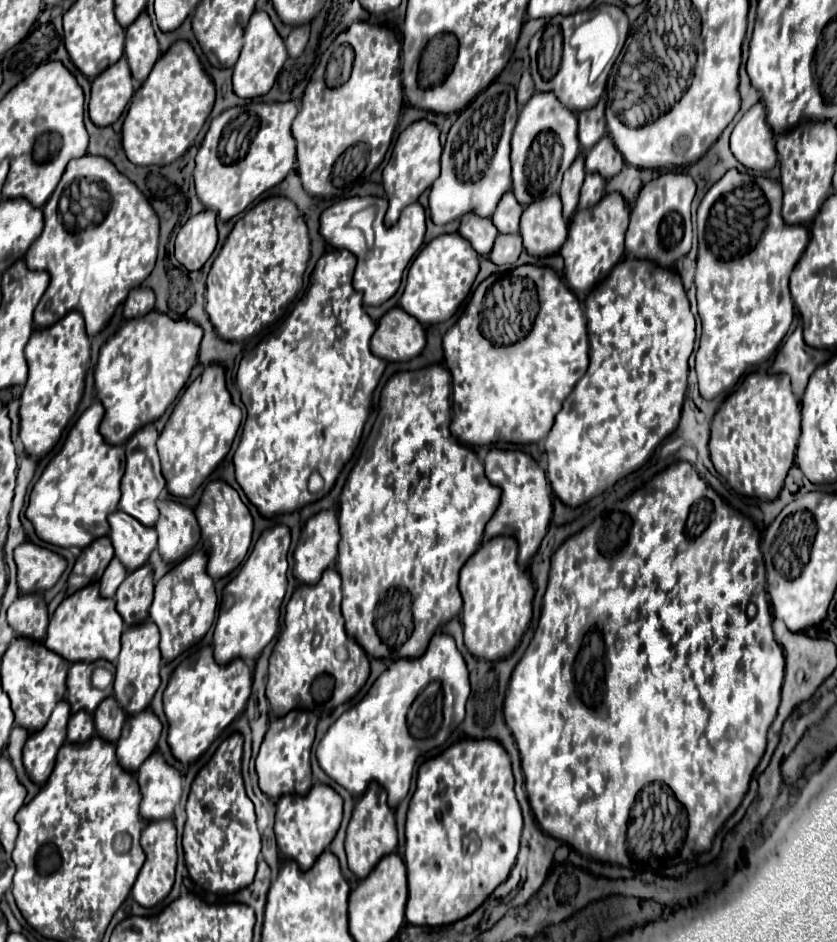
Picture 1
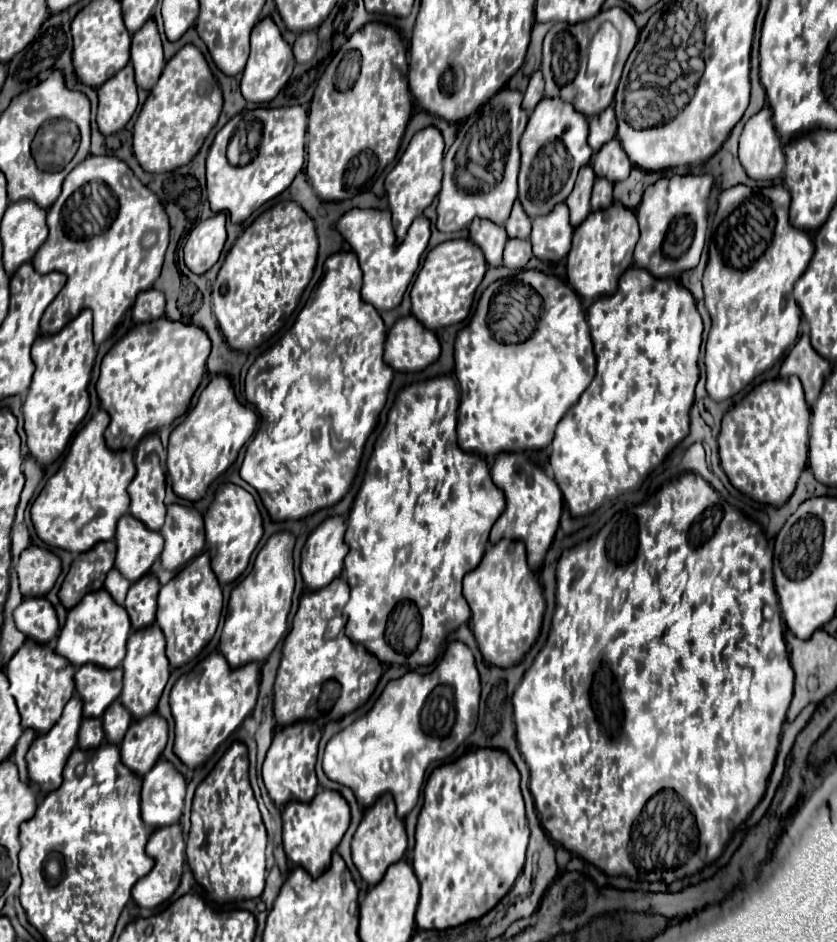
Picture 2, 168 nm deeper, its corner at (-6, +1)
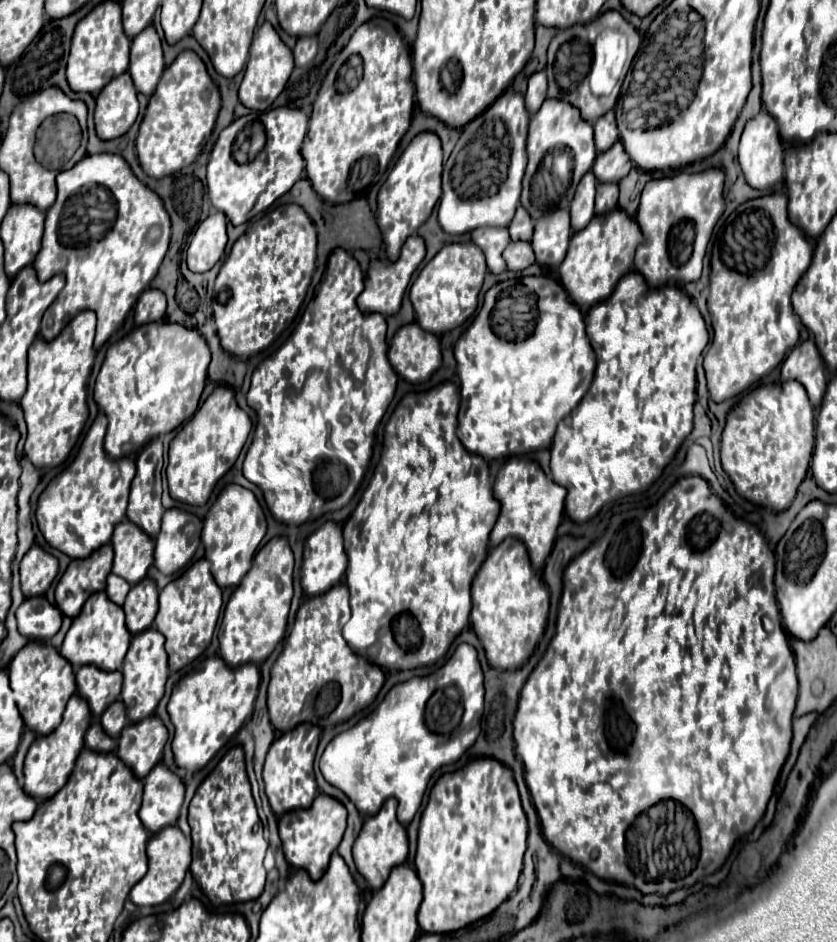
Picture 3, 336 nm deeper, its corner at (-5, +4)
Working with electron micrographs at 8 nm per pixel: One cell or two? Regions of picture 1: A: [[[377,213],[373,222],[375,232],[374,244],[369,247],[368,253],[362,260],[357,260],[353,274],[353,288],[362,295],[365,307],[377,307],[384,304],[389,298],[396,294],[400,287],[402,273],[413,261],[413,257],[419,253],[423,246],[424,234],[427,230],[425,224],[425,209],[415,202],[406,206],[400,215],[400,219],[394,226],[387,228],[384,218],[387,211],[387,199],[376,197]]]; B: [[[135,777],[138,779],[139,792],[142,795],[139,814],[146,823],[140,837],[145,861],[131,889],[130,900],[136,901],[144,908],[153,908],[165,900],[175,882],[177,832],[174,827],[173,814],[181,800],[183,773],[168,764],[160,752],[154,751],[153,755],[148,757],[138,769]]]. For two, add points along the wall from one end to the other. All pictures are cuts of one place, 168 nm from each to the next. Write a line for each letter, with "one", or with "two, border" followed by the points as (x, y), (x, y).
A: one
B: two, border (172, 819), (164, 818), (145, 822)

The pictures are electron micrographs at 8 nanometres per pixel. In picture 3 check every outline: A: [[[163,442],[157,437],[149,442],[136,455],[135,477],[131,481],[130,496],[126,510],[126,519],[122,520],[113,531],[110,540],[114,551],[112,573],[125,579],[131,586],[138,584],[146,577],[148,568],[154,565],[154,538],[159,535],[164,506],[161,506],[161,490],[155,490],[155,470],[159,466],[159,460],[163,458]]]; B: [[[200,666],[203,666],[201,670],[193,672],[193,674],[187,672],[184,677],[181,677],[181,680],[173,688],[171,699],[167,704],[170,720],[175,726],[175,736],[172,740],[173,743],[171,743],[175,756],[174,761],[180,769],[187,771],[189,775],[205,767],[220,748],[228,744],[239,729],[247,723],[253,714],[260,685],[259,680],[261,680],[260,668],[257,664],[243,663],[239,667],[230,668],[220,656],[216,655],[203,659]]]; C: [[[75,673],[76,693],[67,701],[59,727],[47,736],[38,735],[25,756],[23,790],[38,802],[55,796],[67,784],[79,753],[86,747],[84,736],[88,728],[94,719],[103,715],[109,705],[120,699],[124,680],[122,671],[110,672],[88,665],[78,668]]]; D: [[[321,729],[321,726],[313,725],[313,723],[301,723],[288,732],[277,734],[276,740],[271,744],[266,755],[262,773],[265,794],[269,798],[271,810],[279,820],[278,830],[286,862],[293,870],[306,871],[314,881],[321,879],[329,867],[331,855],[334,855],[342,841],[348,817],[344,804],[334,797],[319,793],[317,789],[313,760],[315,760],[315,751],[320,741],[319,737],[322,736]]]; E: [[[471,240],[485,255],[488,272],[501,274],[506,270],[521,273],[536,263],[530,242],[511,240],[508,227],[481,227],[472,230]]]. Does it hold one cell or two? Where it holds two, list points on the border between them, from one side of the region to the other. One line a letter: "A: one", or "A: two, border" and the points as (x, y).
A: two, border (126, 519), (138, 525), (153, 538)
B: one
C: two, border (76, 693), (86, 701), (93, 719)
D: two, border (318, 792), (308, 807), (291, 809), (278, 817)
E: two, border (512, 241), (501, 254), (508, 269)

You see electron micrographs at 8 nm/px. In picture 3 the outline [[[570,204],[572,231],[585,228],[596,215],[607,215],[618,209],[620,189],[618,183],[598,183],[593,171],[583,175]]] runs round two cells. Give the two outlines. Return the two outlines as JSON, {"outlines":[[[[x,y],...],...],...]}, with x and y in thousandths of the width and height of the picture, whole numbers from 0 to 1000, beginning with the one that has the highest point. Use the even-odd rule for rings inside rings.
{"outlines":[[[[708,182],[697,186],[691,195],[680,222],[681,239],[686,246],[697,244],[706,236],[706,232],[712,229],[711,211],[714,192],[708,186]]],[[[714,194],[712,199],[711,226],[725,228],[738,222],[741,201],[738,194]]]]}

